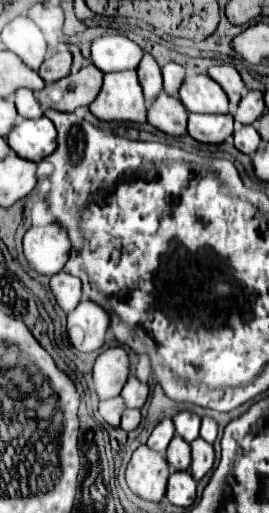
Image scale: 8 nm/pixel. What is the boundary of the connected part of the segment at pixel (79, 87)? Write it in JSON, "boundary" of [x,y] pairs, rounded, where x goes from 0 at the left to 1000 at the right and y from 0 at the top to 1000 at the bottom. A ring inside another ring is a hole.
{"boundary":[[[353,127],[309,131],[286,146],[249,146],[219,158],[219,170],[234,173],[234,193],[197,201],[197,212],[212,216],[279,216],[286,209],[331,205],[368,173],[375,173],[383,142]]]}

